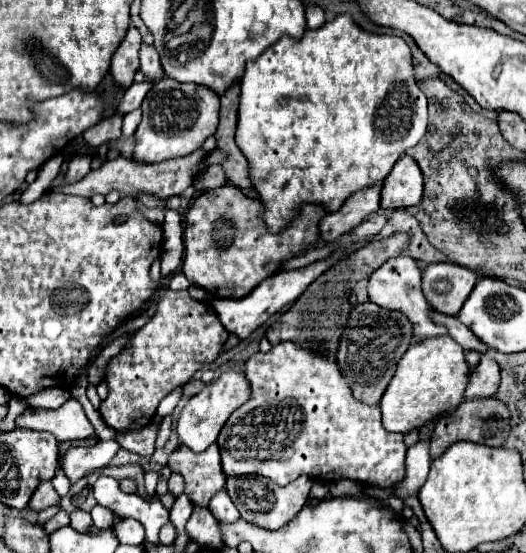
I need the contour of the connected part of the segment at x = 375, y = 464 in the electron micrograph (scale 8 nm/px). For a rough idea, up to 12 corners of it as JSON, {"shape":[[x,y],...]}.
{"shape":[[282,341],[216,441],[226,475],[390,489],[402,433]]}

